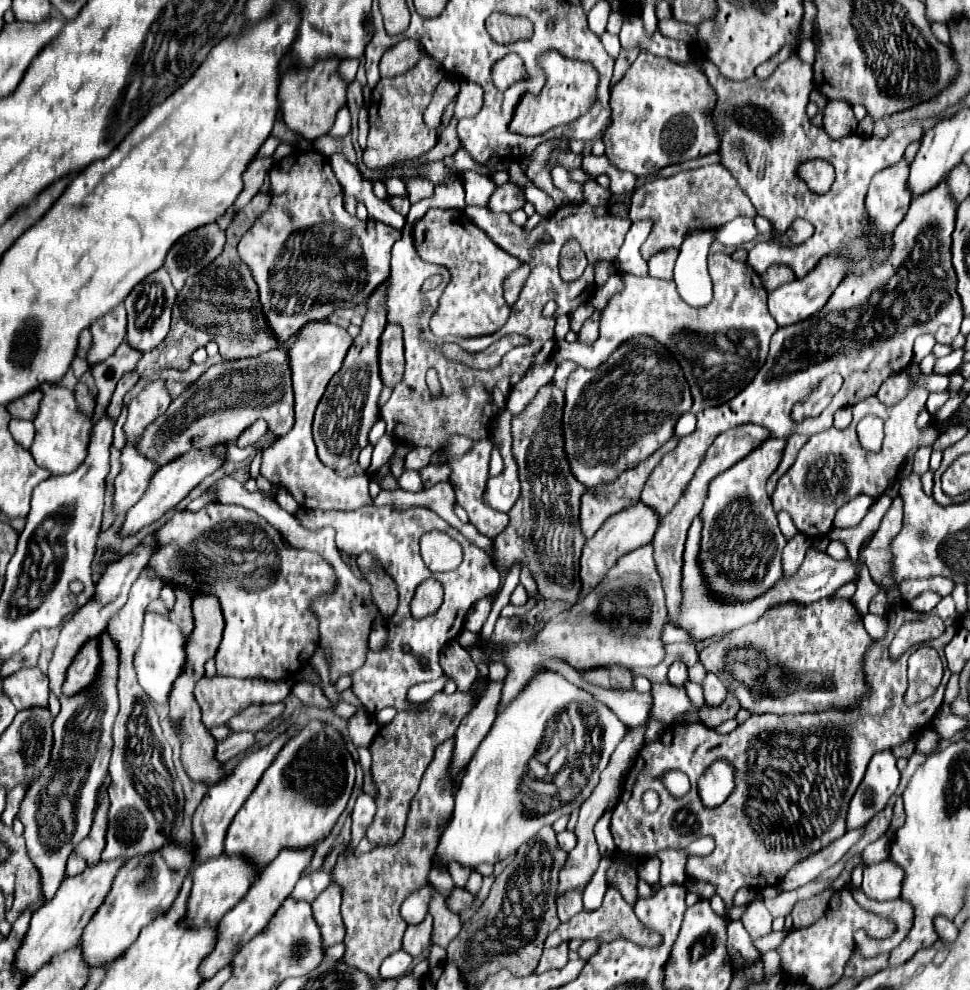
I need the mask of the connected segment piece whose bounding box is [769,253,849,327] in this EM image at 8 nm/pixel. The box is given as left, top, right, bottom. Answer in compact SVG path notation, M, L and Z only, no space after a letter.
M839 253L825 255L825 259L821 259L819 265L809 275L777 287L769 295L769 311L775 317L777 325L779 327L793 325L793 323L799 323L801 319L807 319L809 315L815 315L817 311L821 311L821 307L825 307L825 303L829 301L829 295L835 291L837 283L845 277L847 267L849 267L849 263L847 263L845 255L839 255Z

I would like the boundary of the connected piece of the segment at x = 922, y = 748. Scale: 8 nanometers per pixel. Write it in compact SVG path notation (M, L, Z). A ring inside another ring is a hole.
M925 729L915 741L915 751L921 755L931 755L939 745L939 735L935 729Z

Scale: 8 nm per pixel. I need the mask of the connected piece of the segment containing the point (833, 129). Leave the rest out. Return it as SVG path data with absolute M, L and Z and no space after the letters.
M829 101L823 109L823 127L833 139L841 139L857 131L857 119L849 103L843 101Z

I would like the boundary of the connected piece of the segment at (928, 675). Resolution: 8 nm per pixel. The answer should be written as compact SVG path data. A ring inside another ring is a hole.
M921 647L908 659L909 685L904 696L907 705L917 705L935 693L944 673L942 660L934 648Z

